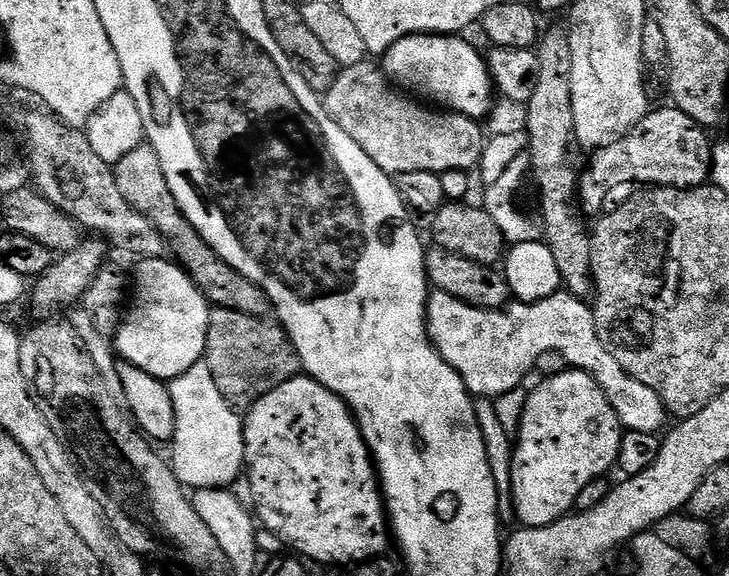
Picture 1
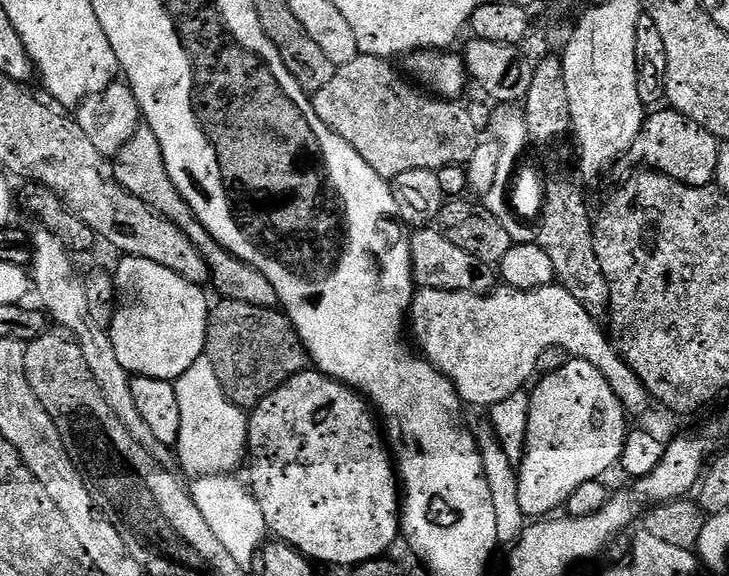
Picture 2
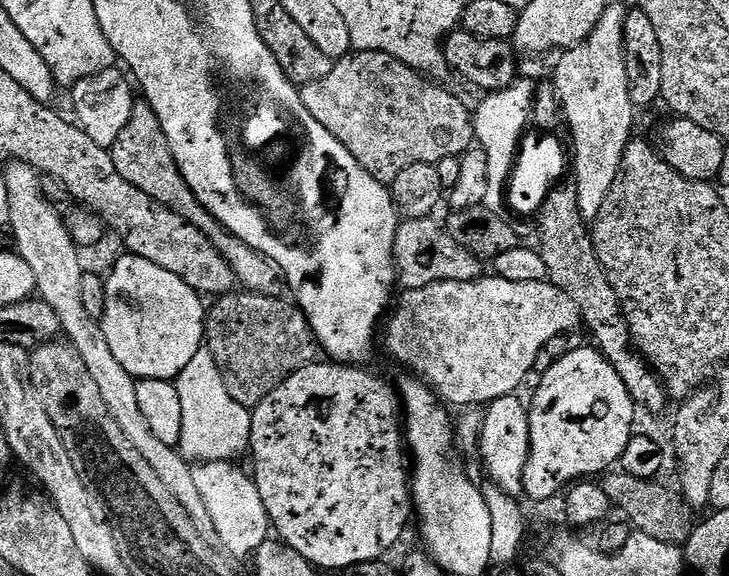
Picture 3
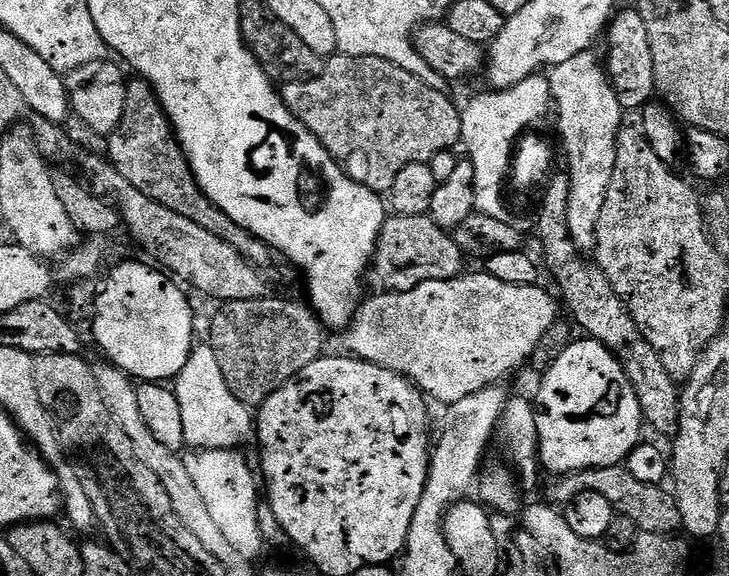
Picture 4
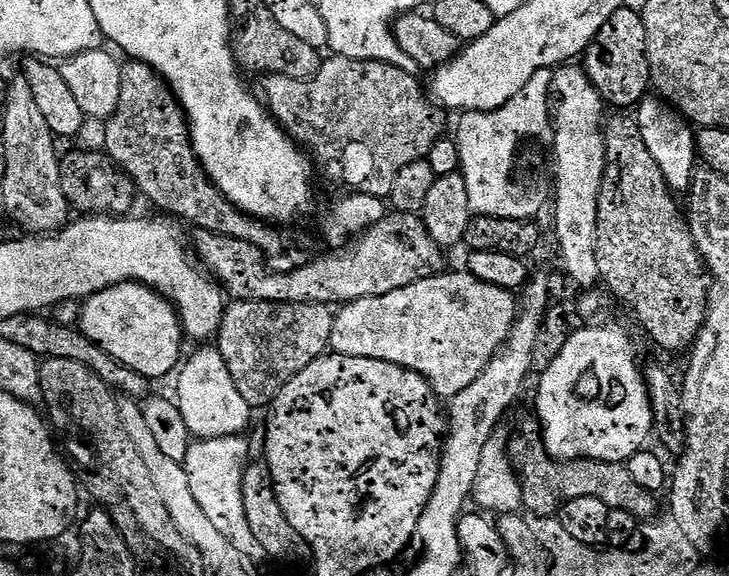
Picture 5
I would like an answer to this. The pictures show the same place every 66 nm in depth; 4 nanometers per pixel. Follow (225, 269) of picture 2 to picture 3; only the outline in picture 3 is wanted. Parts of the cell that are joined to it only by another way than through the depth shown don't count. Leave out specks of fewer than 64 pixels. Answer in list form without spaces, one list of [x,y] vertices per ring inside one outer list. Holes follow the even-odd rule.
[[[137,99],[130,122],[126,122],[126,130],[118,134],[118,142],[114,142],[110,151],[118,174],[122,174],[122,178],[126,178],[130,186],[138,186],[142,194],[150,194],[154,202],[162,202],[166,210],[174,210],[174,214],[186,218],[186,222],[198,226],[198,230],[206,234],[206,238],[220,251],[222,258],[226,258],[230,270],[234,270],[237,285],[243,291],[259,296],[285,295],[284,273],[279,266],[258,254],[258,250],[246,246],[240,238],[234,238],[234,234],[226,231],[214,218],[214,214],[210,214],[210,210],[206,210],[206,206],[202,206],[202,202],[194,198],[194,192],[190,190],[190,186],[186,186],[186,180],[178,170],[178,162],[174,162],[170,142],[166,142],[166,134],[162,134],[162,122],[158,122],[158,114],[154,114],[147,100]]]

